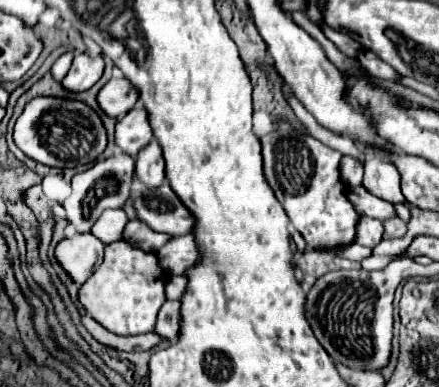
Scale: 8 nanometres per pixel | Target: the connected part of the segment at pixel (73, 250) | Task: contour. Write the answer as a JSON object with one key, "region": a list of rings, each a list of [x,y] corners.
{"region":[[[83,233],[71,239],[63,239],[55,247],[55,259],[77,285],[83,285],[101,263],[103,249],[105,245],[97,237]]]}

